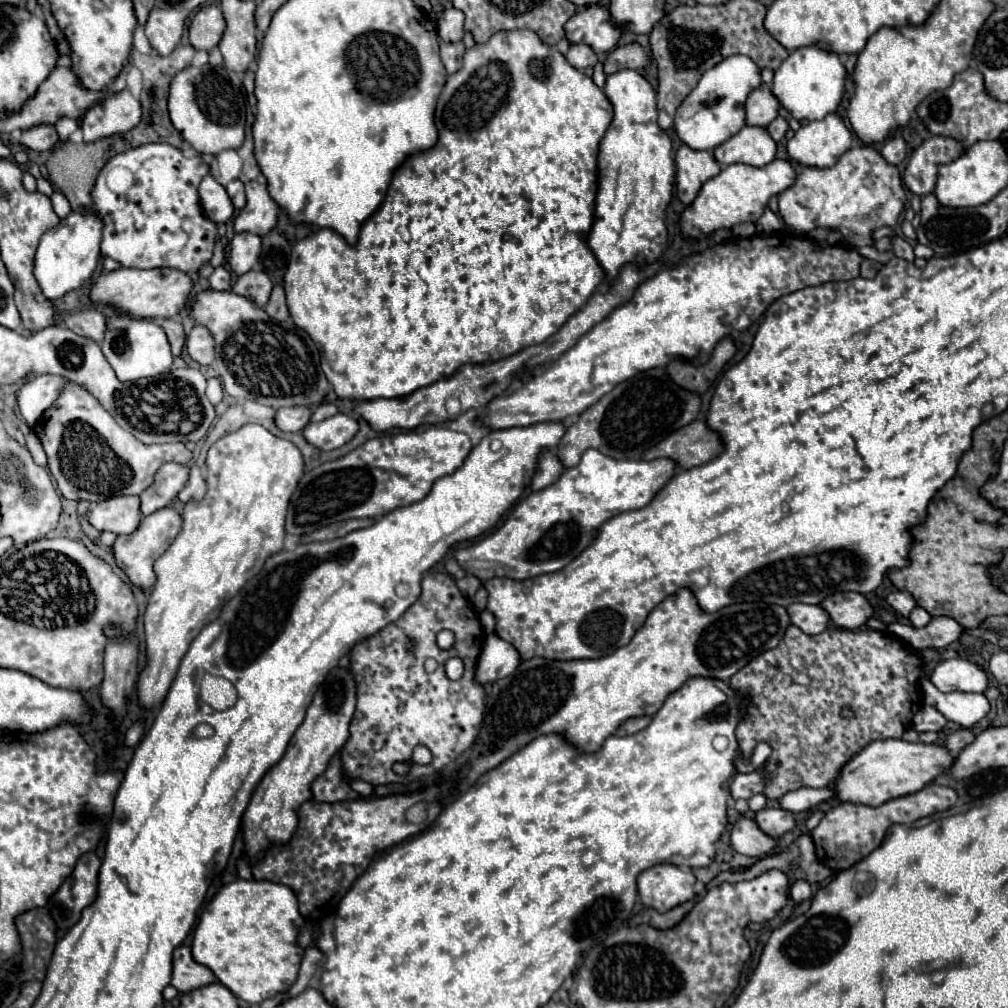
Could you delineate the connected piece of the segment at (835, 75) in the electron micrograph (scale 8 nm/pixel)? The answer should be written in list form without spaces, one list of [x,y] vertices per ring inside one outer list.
[[[816,45],[794,49],[780,65],[772,81],[772,93],[798,121],[824,119],[826,115],[834,113],[842,101],[844,89],[846,89],[846,67],[840,63],[840,57]]]

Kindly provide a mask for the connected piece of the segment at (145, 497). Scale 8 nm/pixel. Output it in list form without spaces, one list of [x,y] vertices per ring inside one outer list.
[[[166,463],[158,469],[154,483],[140,495],[140,515],[152,515],[154,511],[172,503],[178,491],[188,479],[188,467],[178,463]]]

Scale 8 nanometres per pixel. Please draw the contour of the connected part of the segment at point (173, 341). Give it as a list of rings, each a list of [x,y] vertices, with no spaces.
[[[160,319],[160,327],[168,335],[168,341],[172,345],[172,353],[178,357],[184,349],[184,327],[182,327],[182,323],[174,321],[174,319]]]

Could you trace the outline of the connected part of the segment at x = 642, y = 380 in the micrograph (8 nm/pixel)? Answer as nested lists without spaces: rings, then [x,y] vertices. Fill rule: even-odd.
[[[650,369],[636,377],[616,385],[608,395],[586,409],[576,423],[566,427],[566,433],[558,447],[558,459],[564,467],[574,467],[586,449],[598,449],[614,459],[640,459],[646,449],[660,443],[670,431],[678,431],[686,423],[692,423],[700,413],[702,399],[698,393],[688,393],[678,387],[666,373],[666,369]]]

